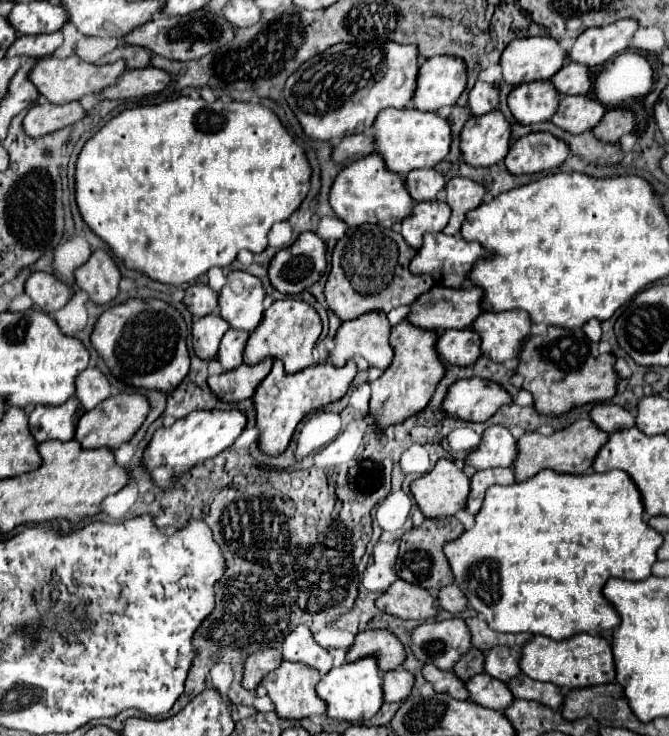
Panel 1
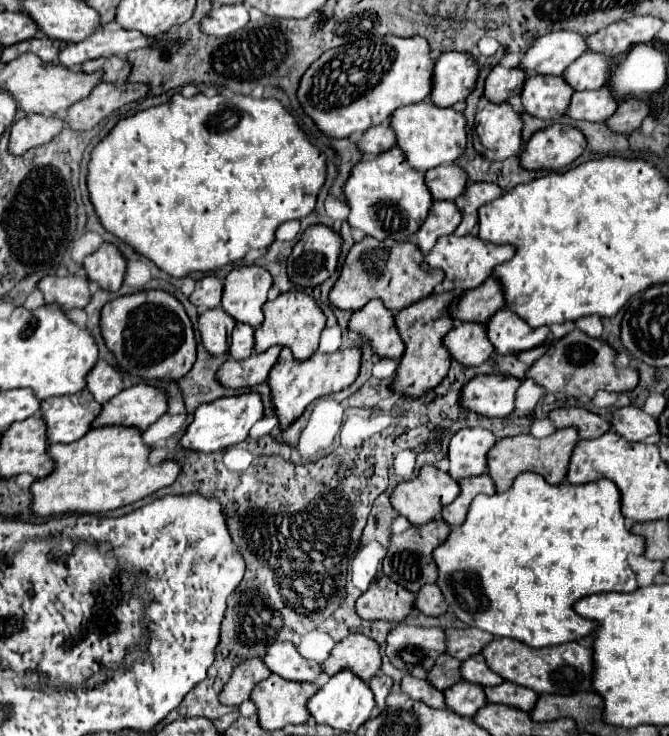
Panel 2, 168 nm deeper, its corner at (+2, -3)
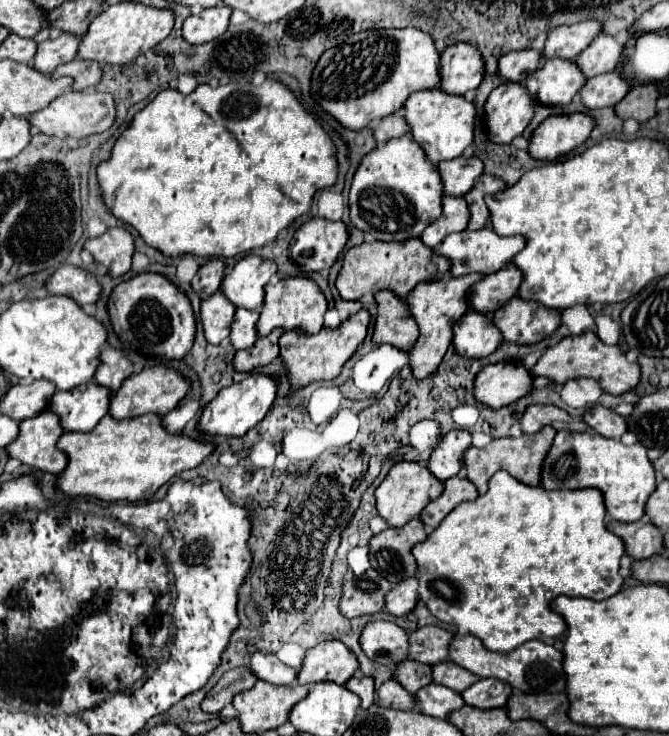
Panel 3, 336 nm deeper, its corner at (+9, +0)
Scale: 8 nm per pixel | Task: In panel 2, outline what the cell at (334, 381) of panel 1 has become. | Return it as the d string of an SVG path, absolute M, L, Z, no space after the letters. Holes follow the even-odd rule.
M282 348L280 358L268 376L272 406L278 416L280 428L286 430L306 410L306 406L312 404L314 400L318 400L320 396L328 396L328 394L348 388L356 380L358 370L360 370L360 350L356 350L356 348L336 350L332 354L316 352L304 362L296 362L292 358L292 352L288 348Z

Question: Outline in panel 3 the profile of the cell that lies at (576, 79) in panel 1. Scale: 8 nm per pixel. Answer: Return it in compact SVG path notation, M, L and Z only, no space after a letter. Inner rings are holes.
M601 33L577 57L577 63L579 63L581 71L585 73L585 77L593 77L593 75L599 75L599 73L613 71L621 61L621 53L623 53L623 47L615 41L615 37L609 35L609 33Z

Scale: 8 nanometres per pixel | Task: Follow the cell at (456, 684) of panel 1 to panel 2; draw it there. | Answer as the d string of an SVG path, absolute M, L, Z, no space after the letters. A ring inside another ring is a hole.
M410 674L404 676L402 678L402 692L408 694L410 698L414 698L414 700L426 702L432 708L446 708L444 694L440 690L436 690L426 678L420 680L420 678L414 678Z

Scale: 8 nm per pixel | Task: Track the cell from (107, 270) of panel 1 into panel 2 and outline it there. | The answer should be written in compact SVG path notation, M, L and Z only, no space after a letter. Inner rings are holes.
M102 244L94 254L84 258L84 270L90 282L96 282L102 290L118 292L122 286L126 262L116 246Z

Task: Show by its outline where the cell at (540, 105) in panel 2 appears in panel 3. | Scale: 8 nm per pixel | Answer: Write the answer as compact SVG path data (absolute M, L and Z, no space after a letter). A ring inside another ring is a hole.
M549 59L525 81L529 93L543 105L569 105L587 83L575 59Z

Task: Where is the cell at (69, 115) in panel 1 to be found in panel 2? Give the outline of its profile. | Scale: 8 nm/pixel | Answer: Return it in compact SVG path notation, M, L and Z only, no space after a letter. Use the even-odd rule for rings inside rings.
M28 114L22 120L16 120L10 128L10 152L20 156L30 148L50 142L64 128L64 120L56 116Z

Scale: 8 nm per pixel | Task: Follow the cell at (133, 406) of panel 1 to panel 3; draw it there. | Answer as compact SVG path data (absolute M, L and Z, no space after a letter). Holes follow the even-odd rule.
M165 365L143 367L139 373L133 373L123 383L123 387L119 387L119 391L113 395L111 405L109 405L109 415L113 415L115 419L139 417L139 415L145 415L145 413L167 415L171 409L175 409L183 401L189 387L191 387L191 383L171 367L165 367Z

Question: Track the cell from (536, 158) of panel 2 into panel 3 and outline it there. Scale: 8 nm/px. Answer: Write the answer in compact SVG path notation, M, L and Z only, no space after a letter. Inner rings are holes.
M585 113L551 115L535 129L529 153L533 153L535 159L557 159L559 155L569 153L577 145L585 143L593 127L593 117Z

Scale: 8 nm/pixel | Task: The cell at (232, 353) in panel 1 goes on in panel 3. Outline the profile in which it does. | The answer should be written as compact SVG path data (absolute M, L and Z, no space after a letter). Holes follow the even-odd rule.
M237 309L233 325L231 325L231 343L237 349L249 349L257 341L257 311Z

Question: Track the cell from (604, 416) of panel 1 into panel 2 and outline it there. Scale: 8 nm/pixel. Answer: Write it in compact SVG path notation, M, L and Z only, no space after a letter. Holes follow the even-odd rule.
M560 408L552 410L550 418L558 428L566 426L576 426L580 432L580 438L590 440L590 438L600 438L610 430L610 422L604 420L602 416L586 410L586 408Z

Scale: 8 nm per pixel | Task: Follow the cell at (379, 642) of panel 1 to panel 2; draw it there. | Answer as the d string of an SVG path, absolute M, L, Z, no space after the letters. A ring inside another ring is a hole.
M350 634L342 642L338 642L324 662L324 672L334 676L340 670L352 670L356 676L364 678L366 682L378 674L382 666L380 644L364 634Z

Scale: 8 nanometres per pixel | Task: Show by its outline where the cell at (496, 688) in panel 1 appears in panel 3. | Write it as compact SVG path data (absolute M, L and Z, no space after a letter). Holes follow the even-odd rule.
M437 683L425 685L421 691L415 693L417 699L417 711L429 717L437 719L447 719L447 715L453 709L461 709L465 703L461 695L455 691L449 691L447 687L437 687Z

